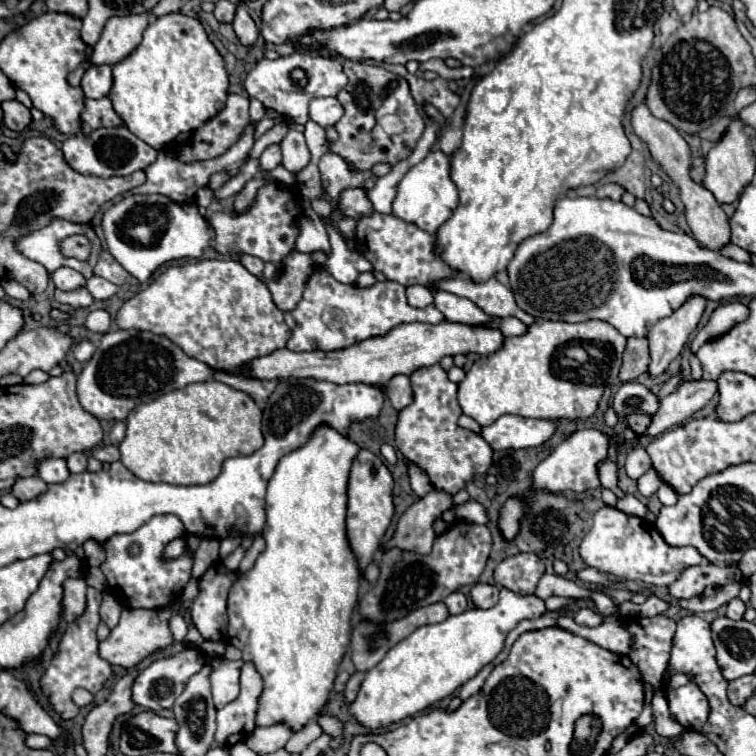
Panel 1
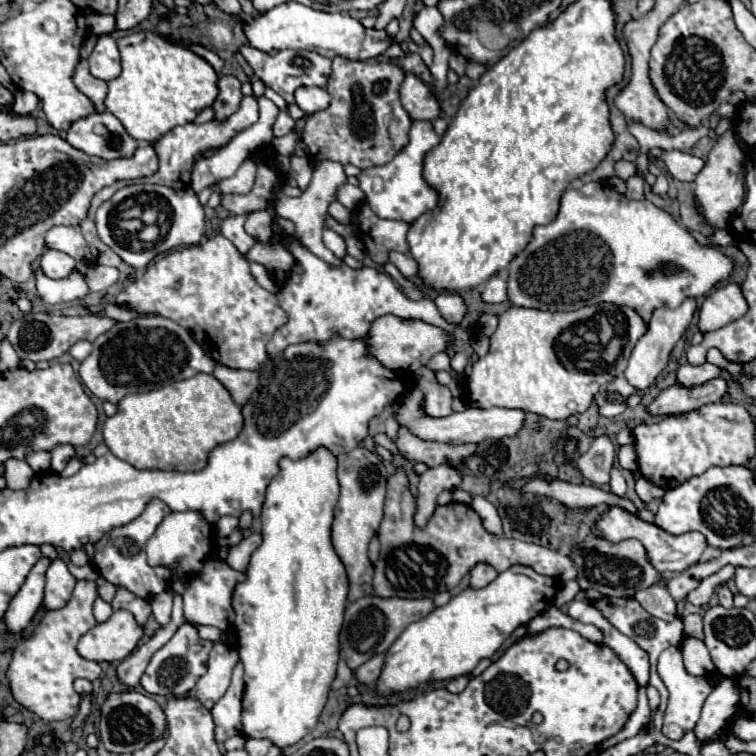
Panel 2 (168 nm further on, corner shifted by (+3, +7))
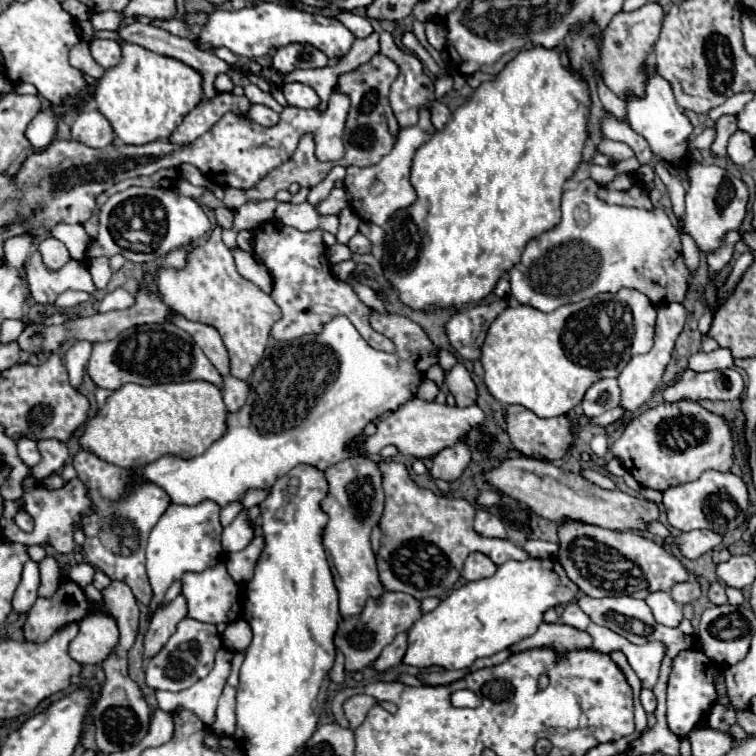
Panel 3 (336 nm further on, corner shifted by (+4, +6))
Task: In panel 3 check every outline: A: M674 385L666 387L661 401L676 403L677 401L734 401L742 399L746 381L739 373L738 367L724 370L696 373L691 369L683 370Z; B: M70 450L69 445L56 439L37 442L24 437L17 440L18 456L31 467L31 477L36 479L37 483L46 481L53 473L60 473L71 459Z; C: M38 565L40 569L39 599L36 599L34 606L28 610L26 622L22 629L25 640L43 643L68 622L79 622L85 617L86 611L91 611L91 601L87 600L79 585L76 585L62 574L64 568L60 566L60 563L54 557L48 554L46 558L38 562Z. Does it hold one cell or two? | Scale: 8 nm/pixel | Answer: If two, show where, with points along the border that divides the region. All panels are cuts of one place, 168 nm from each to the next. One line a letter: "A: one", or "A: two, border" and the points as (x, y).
A: one
B: two, border (37, 442), (36, 446), (40, 459), (31, 468)
C: two, border (65, 576), (51, 596), (39, 597)

